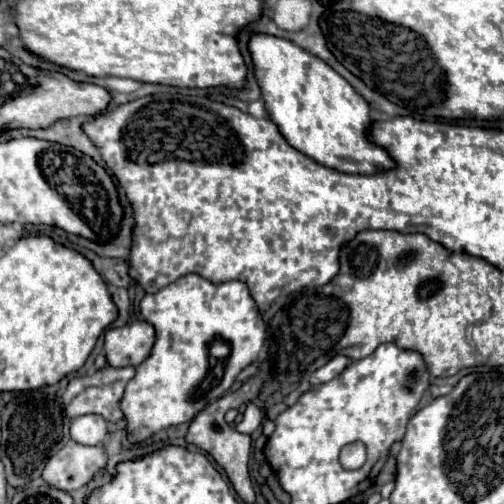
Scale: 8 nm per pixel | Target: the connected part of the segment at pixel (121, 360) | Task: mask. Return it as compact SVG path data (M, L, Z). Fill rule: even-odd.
M134 321L124 327L108 329L104 335L104 353L110 367L138 367L144 363L156 343L156 331L146 321Z

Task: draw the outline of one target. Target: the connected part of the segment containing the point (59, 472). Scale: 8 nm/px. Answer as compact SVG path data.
M68 441L52 461L44 467L44 481L62 491L74 491L86 485L106 465L104 447L86 447L76 441Z

